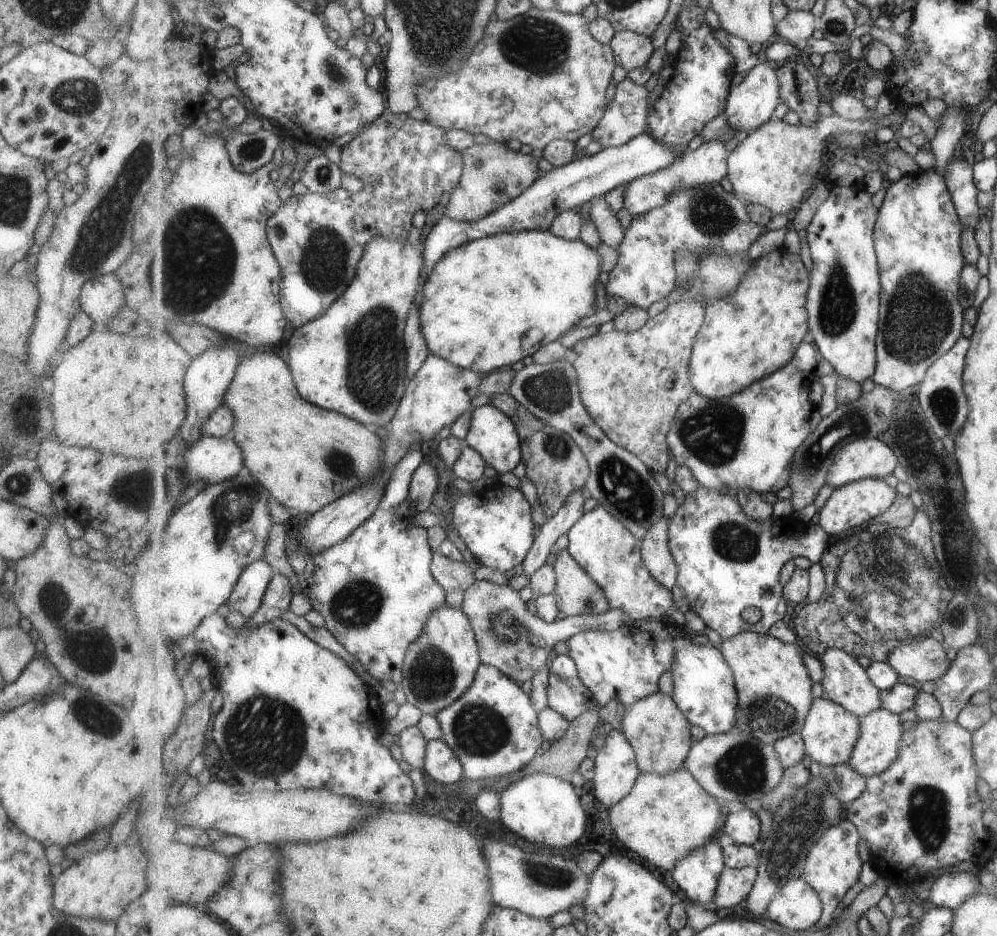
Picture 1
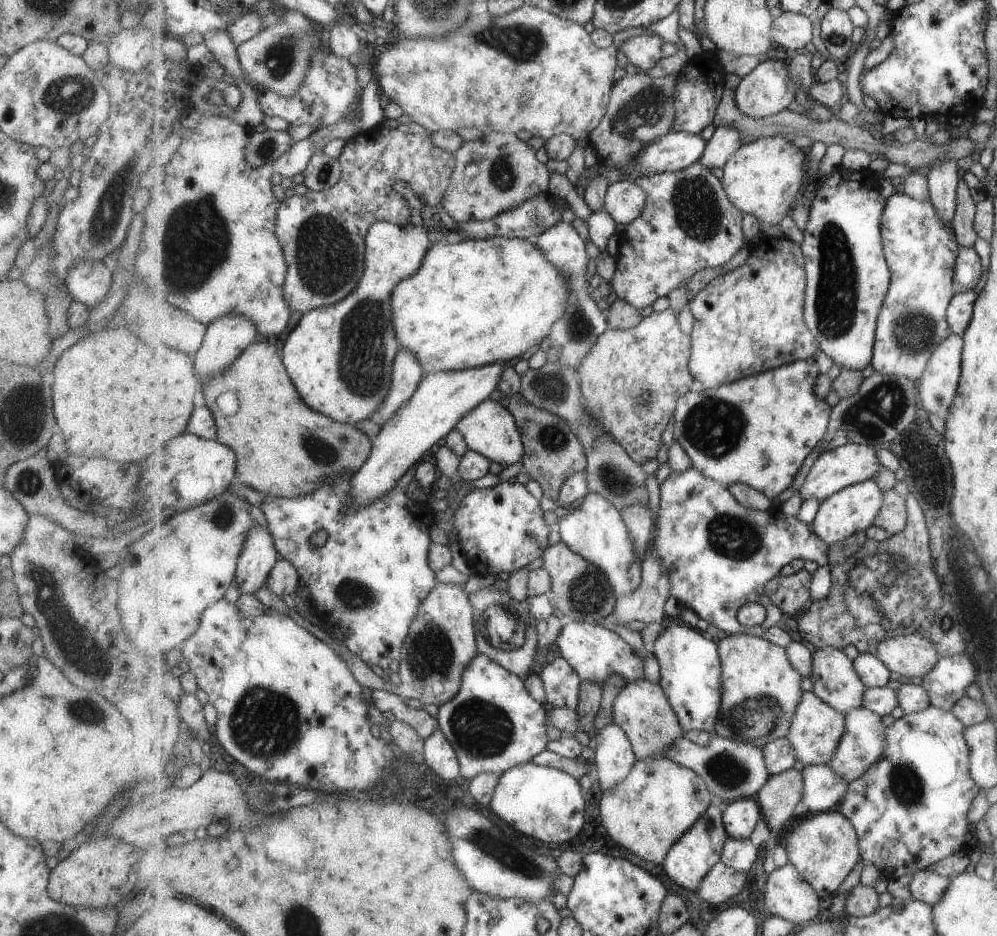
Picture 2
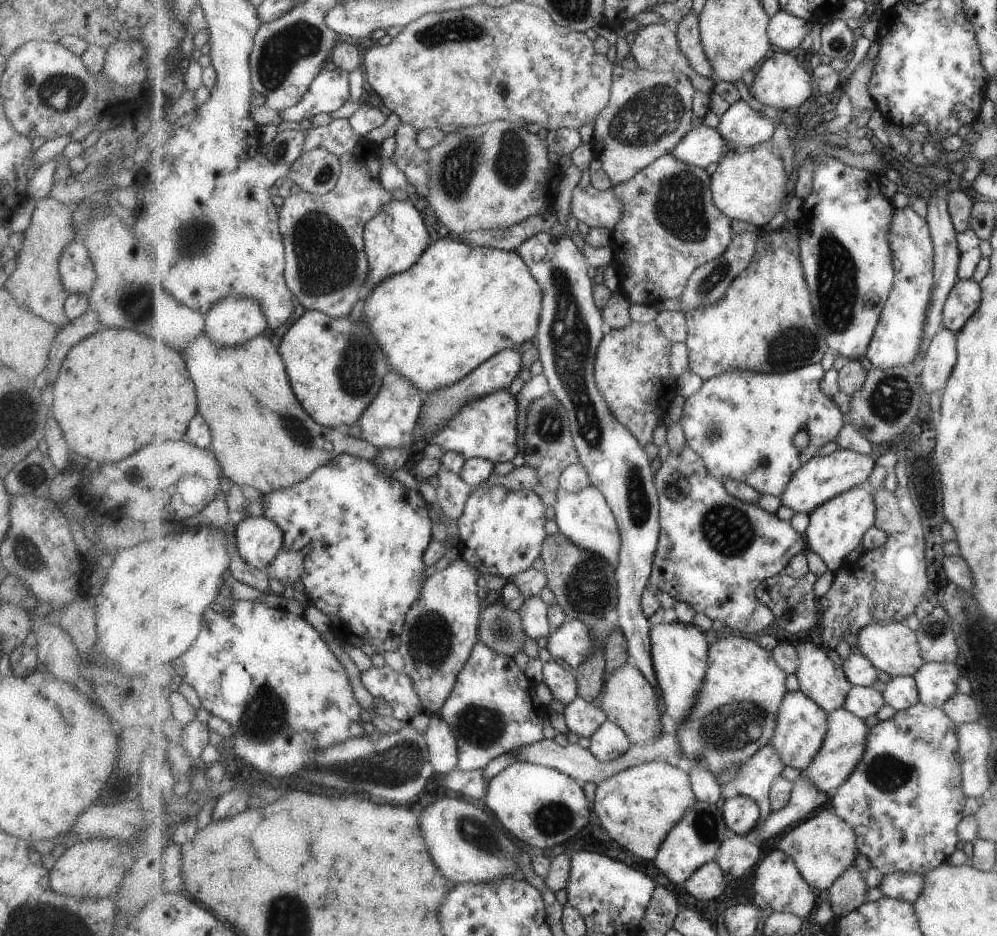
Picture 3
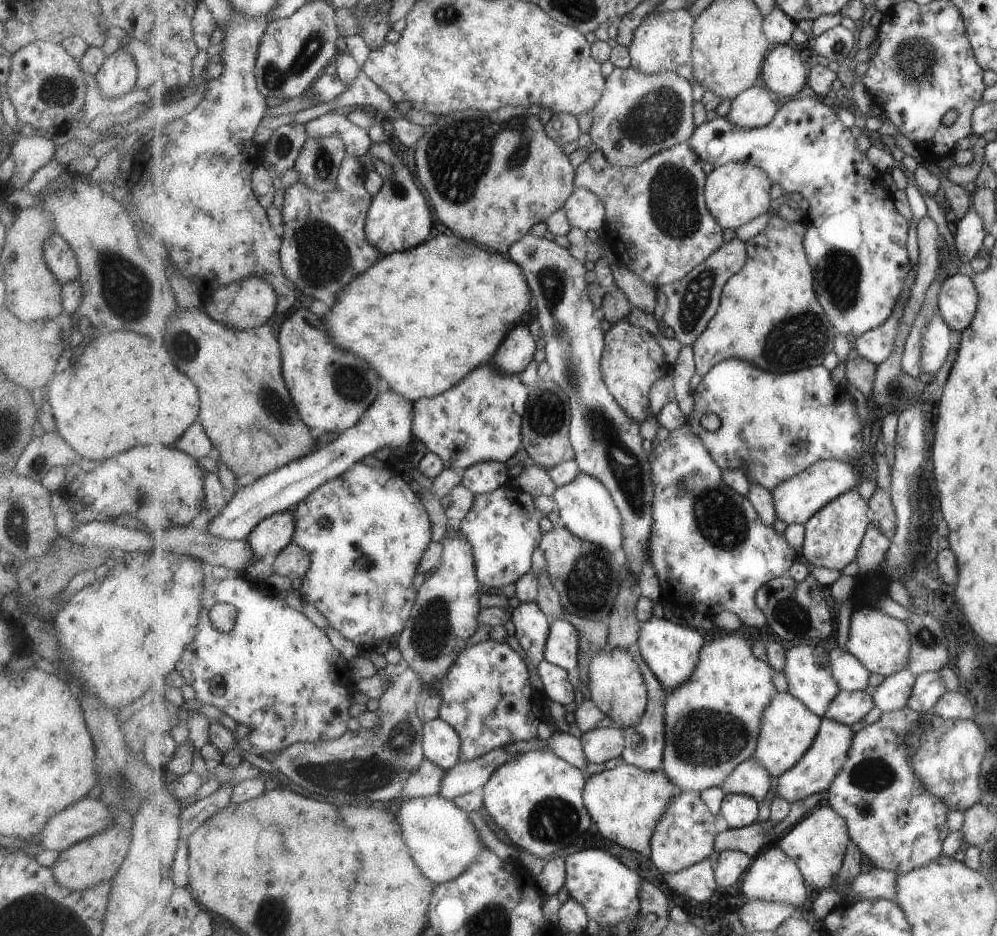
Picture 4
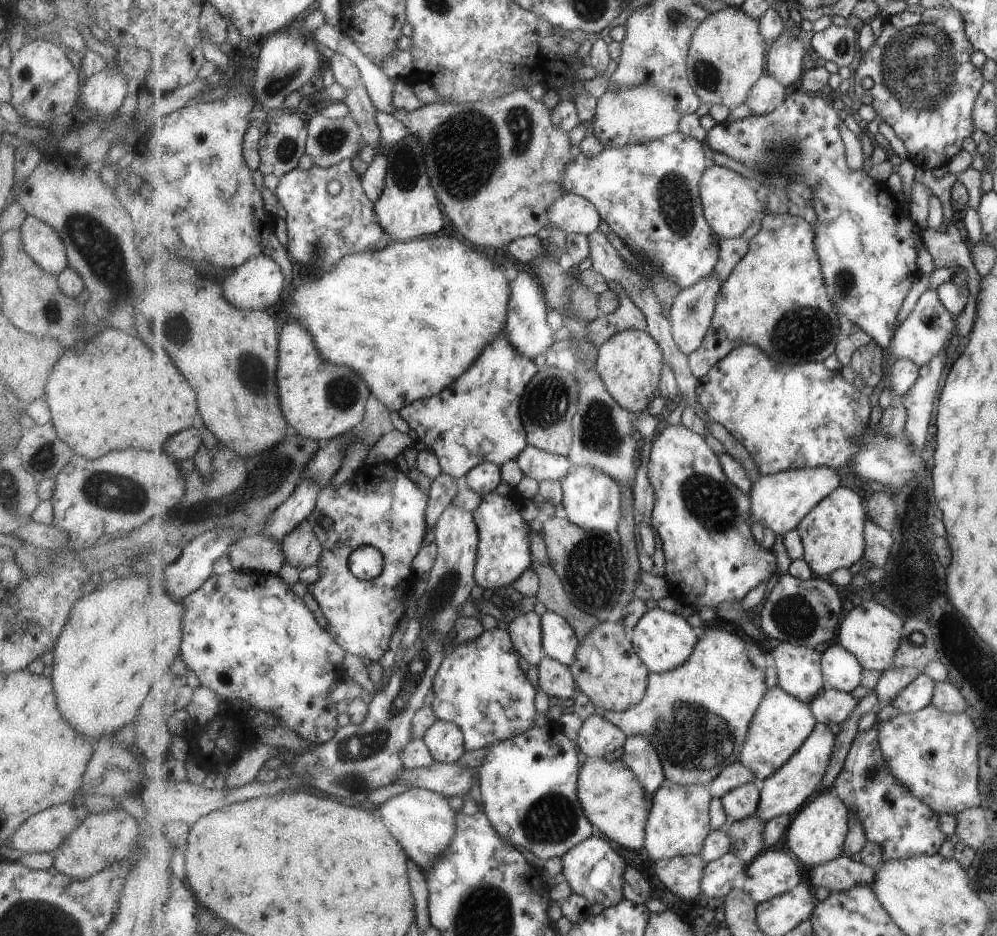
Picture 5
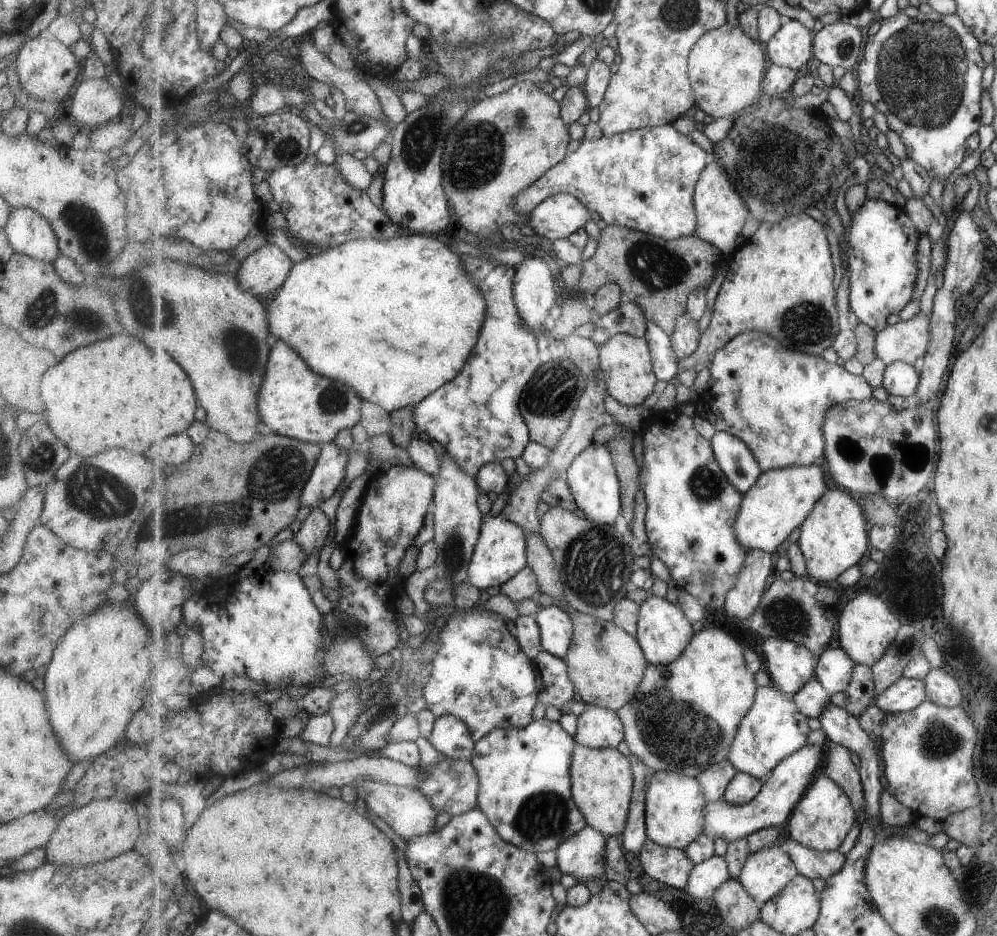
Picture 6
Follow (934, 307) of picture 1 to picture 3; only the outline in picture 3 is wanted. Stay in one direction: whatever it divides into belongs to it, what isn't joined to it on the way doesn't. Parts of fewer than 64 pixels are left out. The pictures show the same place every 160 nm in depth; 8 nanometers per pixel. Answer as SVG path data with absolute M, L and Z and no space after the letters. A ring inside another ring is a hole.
M913 206L896 208L889 233L894 256L896 277L885 305L876 333L868 348L866 357L872 366L882 369L893 367L910 368L922 352L924 328L927 320L933 287L935 286L935 249L928 219L922 217Z

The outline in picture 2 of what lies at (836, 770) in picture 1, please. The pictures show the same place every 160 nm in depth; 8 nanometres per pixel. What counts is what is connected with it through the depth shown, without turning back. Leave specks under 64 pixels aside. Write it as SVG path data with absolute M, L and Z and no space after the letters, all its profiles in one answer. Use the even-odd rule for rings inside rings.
M830 764L807 765L804 767L804 793L802 802L808 806L808 812L813 814L822 813L835 808L848 793L850 782L845 777L839 776Z

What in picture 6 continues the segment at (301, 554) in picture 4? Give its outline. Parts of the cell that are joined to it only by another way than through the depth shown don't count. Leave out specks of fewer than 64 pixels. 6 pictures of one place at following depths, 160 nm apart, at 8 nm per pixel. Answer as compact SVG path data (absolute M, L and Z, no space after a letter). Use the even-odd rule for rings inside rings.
M319 507L309 511L302 527L295 532L295 539L304 551L310 555L313 552L321 552L331 534L331 520L325 516L325 512Z

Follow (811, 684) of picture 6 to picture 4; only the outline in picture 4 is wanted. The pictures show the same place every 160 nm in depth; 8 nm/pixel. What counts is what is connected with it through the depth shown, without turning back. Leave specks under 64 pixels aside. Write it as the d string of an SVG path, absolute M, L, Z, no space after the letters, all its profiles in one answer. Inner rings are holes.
M842 690L825 717L851 725L863 720L875 706L874 696L865 691Z

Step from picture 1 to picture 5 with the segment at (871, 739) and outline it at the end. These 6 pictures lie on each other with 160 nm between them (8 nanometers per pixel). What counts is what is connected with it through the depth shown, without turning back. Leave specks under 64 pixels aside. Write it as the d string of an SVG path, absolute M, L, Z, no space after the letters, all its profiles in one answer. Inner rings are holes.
M818 722L804 745L775 774L760 782L760 808L755 815L759 815L765 822L782 814L793 816L811 800L828 773L828 766L836 752L836 736L828 724Z

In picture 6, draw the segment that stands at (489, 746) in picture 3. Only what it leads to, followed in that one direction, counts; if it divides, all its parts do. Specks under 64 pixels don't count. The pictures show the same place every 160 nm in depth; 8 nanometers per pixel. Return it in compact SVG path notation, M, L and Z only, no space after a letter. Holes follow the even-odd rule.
M485 605L477 606L471 610L456 610L451 619L449 619L442 628L440 634L440 648L436 652L436 658L432 660L432 675L429 682L424 688L424 698L427 702L427 709L431 709L438 717L443 715L453 715L461 720L464 720L472 732L472 737L475 742L480 741L484 736L487 736L493 729L524 729L528 724L534 721L533 711L539 702L539 687L537 684L537 673L534 660L525 654L520 642L516 636L513 636L505 624L505 617L499 613L494 613L485 608Z

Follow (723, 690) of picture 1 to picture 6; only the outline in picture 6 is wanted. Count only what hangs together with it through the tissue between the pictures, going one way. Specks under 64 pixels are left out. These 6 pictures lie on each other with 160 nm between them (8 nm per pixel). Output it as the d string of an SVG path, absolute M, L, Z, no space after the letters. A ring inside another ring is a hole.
M648 594L640 604L638 635L636 639L643 647L645 656L651 665L671 665L683 653L694 637L691 622L687 620L685 612L679 605L672 604L669 600Z

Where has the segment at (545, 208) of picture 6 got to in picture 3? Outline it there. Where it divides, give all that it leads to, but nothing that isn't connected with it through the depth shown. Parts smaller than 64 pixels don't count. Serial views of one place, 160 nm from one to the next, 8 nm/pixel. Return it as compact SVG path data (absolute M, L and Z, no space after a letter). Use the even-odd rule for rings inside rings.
M585 169L581 172L581 182L575 187L572 198L572 212L577 220L584 222L589 227L613 231L622 219L623 211L623 201L616 195L614 187L606 191L597 190L592 183L592 169Z

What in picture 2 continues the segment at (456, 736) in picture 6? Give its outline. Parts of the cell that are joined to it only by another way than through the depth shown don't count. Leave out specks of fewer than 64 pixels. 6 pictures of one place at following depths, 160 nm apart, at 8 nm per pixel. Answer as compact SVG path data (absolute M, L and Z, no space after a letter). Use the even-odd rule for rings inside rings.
M440 728L426 739L425 764L444 780L461 778L461 765L456 750Z

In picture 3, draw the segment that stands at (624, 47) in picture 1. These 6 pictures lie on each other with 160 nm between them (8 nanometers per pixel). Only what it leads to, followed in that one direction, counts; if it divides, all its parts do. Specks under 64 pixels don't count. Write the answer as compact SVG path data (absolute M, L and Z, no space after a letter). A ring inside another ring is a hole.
M661 17L660 24L647 25L640 28L631 46L631 52L641 69L657 71L660 73L686 72L693 81L697 91L711 94L716 88L717 80L713 77L701 76L690 63L690 60L681 52L676 25L671 24Z

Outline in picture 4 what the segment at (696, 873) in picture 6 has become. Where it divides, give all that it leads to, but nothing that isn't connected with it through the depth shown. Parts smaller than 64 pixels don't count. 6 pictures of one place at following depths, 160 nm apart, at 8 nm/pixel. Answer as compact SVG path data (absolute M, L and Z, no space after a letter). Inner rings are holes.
M725 849L717 860L716 879L718 886L730 887L744 876L752 865L754 857L746 852L735 849Z

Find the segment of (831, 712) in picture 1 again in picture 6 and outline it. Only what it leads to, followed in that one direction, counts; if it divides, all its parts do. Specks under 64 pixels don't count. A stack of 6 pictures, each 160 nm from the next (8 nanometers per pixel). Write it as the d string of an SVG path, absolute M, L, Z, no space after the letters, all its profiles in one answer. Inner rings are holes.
M768 684L757 689L756 701L741 721L728 759L738 772L764 780L781 761L807 744L810 731L808 717L800 711L791 696L785 694L779 686Z

